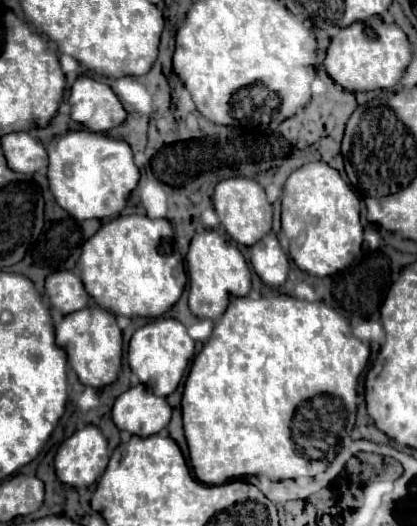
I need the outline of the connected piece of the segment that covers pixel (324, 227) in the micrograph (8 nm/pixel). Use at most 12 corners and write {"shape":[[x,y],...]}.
{"shape":[[296,169],[282,195],[294,263],[316,277],[362,249],[360,199],[336,169]]}

